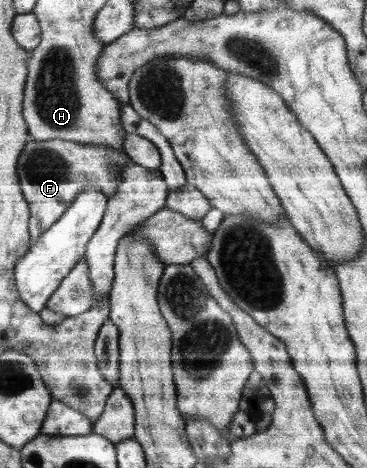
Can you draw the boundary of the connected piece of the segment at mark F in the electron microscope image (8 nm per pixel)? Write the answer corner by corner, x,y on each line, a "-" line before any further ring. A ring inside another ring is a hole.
31,140
27,145
27,153
23,153
23,161
19,161
19,177
23,177
23,193
27,193
30,206
31,245
35,244
87,187
95,187
107,197
118,191
120,172
115,168
131,165
126,154
119,155
115,149
102,146
89,146
64,140
37,142

